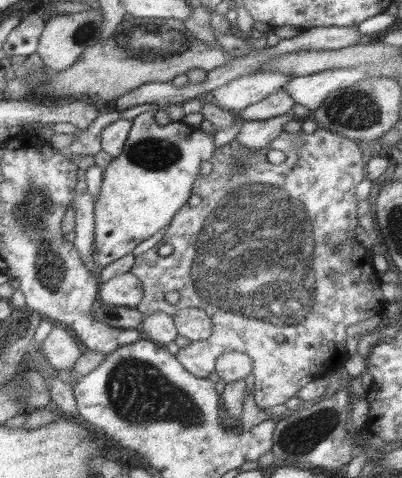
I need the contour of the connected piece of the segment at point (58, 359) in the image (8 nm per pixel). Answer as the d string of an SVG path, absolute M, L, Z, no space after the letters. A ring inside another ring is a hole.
M58 324L52 326L40 343L40 349L54 371L71 370L84 351L76 337L69 333L69 329Z

